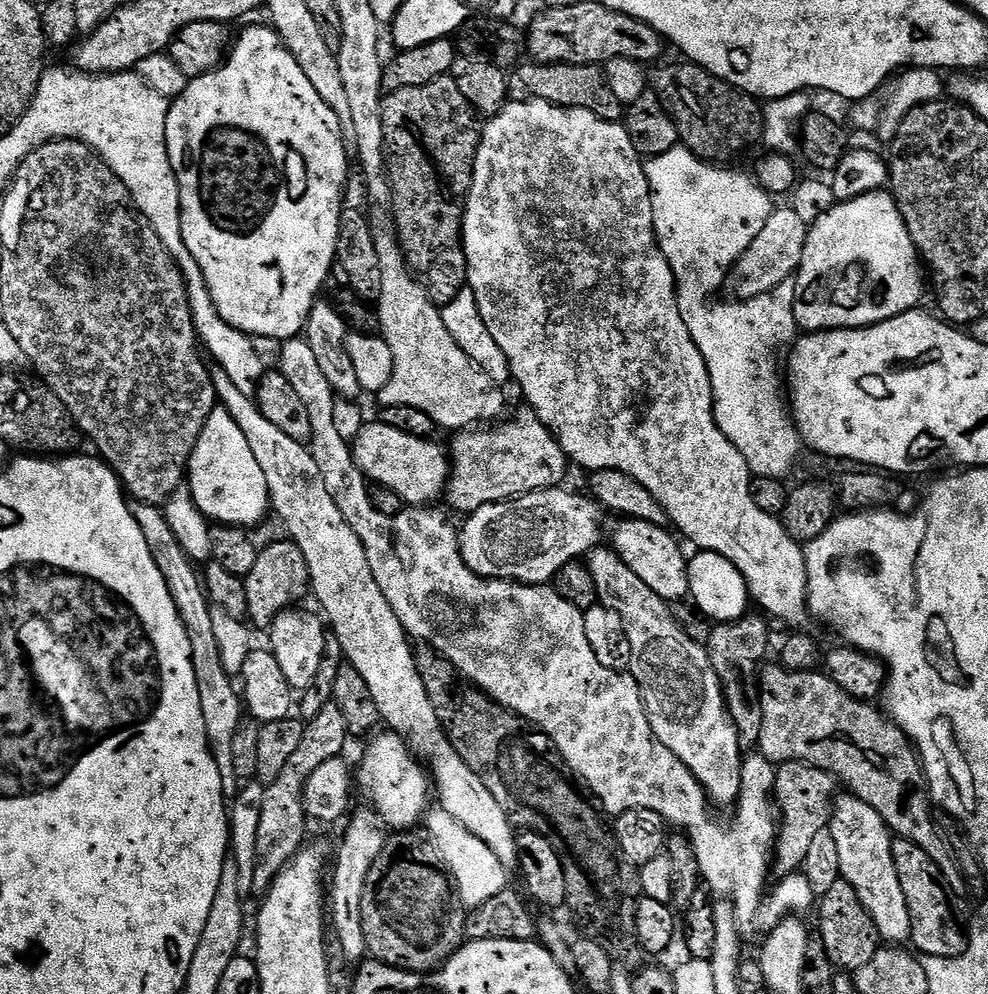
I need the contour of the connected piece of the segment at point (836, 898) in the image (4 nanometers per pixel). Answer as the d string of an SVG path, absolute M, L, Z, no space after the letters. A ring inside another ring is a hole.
M841 878L826 890L826 894L819 897L818 912L820 908L820 931L818 937L825 944L826 954L836 970L854 974L882 947L878 930L874 926L874 918L862 906L854 886L850 886Z

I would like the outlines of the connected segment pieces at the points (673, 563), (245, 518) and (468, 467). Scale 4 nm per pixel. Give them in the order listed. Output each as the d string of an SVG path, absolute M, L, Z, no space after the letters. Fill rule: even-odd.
M624 518L619 523L610 541L612 551L617 552L622 562L626 562L626 566L630 566L630 570L634 570L634 574L638 574L638 578L642 578L642 582L646 582L646 586L650 586L650 590L654 590L654 594L663 600L675 602L683 596L685 599L689 595L689 557L684 556L680 549L681 541L668 528L659 528L650 522Z
M217 406L206 418L206 426L202 426L202 434L188 459L186 487L200 513L217 525L252 530L255 524L263 522L264 515L269 515L266 474L258 466L246 434L242 434L238 422L223 406Z
M531 410L523 411L513 420L505 419L495 426L480 426L475 430L460 430L453 435L456 437L452 440L452 448L450 444L450 475L446 489L447 507L453 513L471 514L487 504L501 504L504 500L515 500L518 496L565 483L564 471L570 468L570 461L561 450L560 443Z

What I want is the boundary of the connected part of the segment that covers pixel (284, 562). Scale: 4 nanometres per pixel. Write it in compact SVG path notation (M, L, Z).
M290 538L276 540L273 544L263 545L258 554L258 562L254 562L254 570L243 577L246 586L246 606L248 620L253 629L271 629L274 618L278 614L289 611L300 599L310 592L310 570L306 566L306 558L302 558L302 550Z

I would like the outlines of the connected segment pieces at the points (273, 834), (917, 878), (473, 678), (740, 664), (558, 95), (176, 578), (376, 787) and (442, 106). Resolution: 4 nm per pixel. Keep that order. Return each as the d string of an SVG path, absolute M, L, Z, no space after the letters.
M334 702L322 706L322 711L305 723L298 750L294 750L290 762L286 762L282 774L278 774L275 782L264 789L262 818L258 822L258 858L252 883L253 893L267 892L273 878L300 853L301 848L305 847L304 831L310 827L308 813L304 811L306 782L310 774L314 774L314 770L322 766L322 762L341 755L345 751L344 743L349 743L349 740L346 718L342 718L342 710L338 710Z
M899 838L893 839L892 853L894 854L894 870L898 870L898 882L902 882L902 894L906 894L906 906L910 910L911 947L924 956L938 958L954 958L963 954L968 948L970 932L967 927L964 929L964 916L960 913L961 897L950 886L950 882L946 882L942 870L938 870L938 862L934 862L934 858L930 858L930 854L922 850L922 846L914 846L914 842Z
M303 338L285 340L281 348L284 349L280 352L278 371L290 386L294 386L310 414L310 447L314 462L318 462L318 470L322 470L322 482L326 482L326 490L330 490L334 506L342 510L342 518L346 518L354 534L358 534L366 550L370 570L409 637L441 652L469 685L479 688L495 704L518 713L529 725L549 736L565 764L583 781L587 791L609 817L615 818L623 812L641 808L654 810L669 825L677 824L680 827L677 829L692 828L690 839L694 854L698 854L703 883L717 897L720 895L720 898L730 901L745 937L755 932L767 933L793 914L804 914L800 912L808 912L811 908L813 911L810 882L803 874L783 877L780 885L764 900L764 887L768 884L778 831L778 813L774 807L777 765L759 754L745 759L740 799L734 805L736 817L723 828L712 817L709 798L694 774L690 774L683 762L670 754L670 750L666 750L650 730L638 682L634 682L627 671L615 672L594 658L594 650L590 650L590 642L586 642L584 612L566 602L566 598L548 584L515 584L512 580L488 580L474 574L474 570L470 570L460 557L460 533L457 525L448 521L447 511L439 512L436 506L408 506L397 516L387 516L374 510L369 481L353 460L349 441L338 435L334 423L334 406L338 397L330 382L326 382L326 374L322 374L322 366L318 366L314 350L310 350L308 341Z
M749 614L740 620L731 620L729 624L716 624L708 640L706 639L710 666L714 666L714 674L718 674L718 682L724 692L724 705L738 732L741 749L744 750L752 750L759 745L762 726L760 685L756 664L765 663L764 655L768 652L767 622L769 621L763 615L760 616Z
M569 67L567 70L536 70L540 72L520 72L516 70L508 78L508 98L512 102L541 100L556 104L560 108L577 108L590 110L603 120L619 121L626 108L614 98L610 91L608 79L604 76L603 67Z
M139 502L133 503L131 509L138 526L142 526L146 546L150 546L150 554L154 554L154 562L166 578L166 586L174 598L174 606L186 626L194 662L194 674L198 682L198 698L202 702L202 718L206 718L208 745L212 748L212 756L218 762L218 770L222 774L222 790L225 797L235 797L238 781L234 774L234 754L230 751L230 746L234 742L234 730L238 730L242 719L242 696L237 685L236 688L232 685L235 684L233 677L228 676L226 670L222 670L218 642L214 642L214 622L212 621L214 609L209 601L208 593L204 590L197 565L189 560L178 538L174 538L174 530L170 530L168 519L163 511L157 505Z
M384 730L381 736L373 735L367 741L368 749L360 760L360 772L358 768L358 788L365 792L373 800L375 811L379 812L381 820L392 830L412 830L416 824L425 819L429 811L428 792L430 796L430 776L422 767L421 761L417 759L411 748L405 745L404 740L391 730Z
M451 75L438 78L434 82L426 82L426 86L410 86L410 90L398 90L389 92L381 99L381 118L383 122L384 147L386 155L386 171L392 185L392 198L390 211L396 226L396 236L400 240L400 249L404 252L404 259L408 261L409 269L417 277L422 278L422 283L428 290L428 296L437 306L449 304L457 294L466 286L468 279L468 263L464 253L464 200L468 197L468 191L472 185L472 167L476 151L480 145L481 121L478 113L466 102L462 90L458 90L458 82L454 82Z

